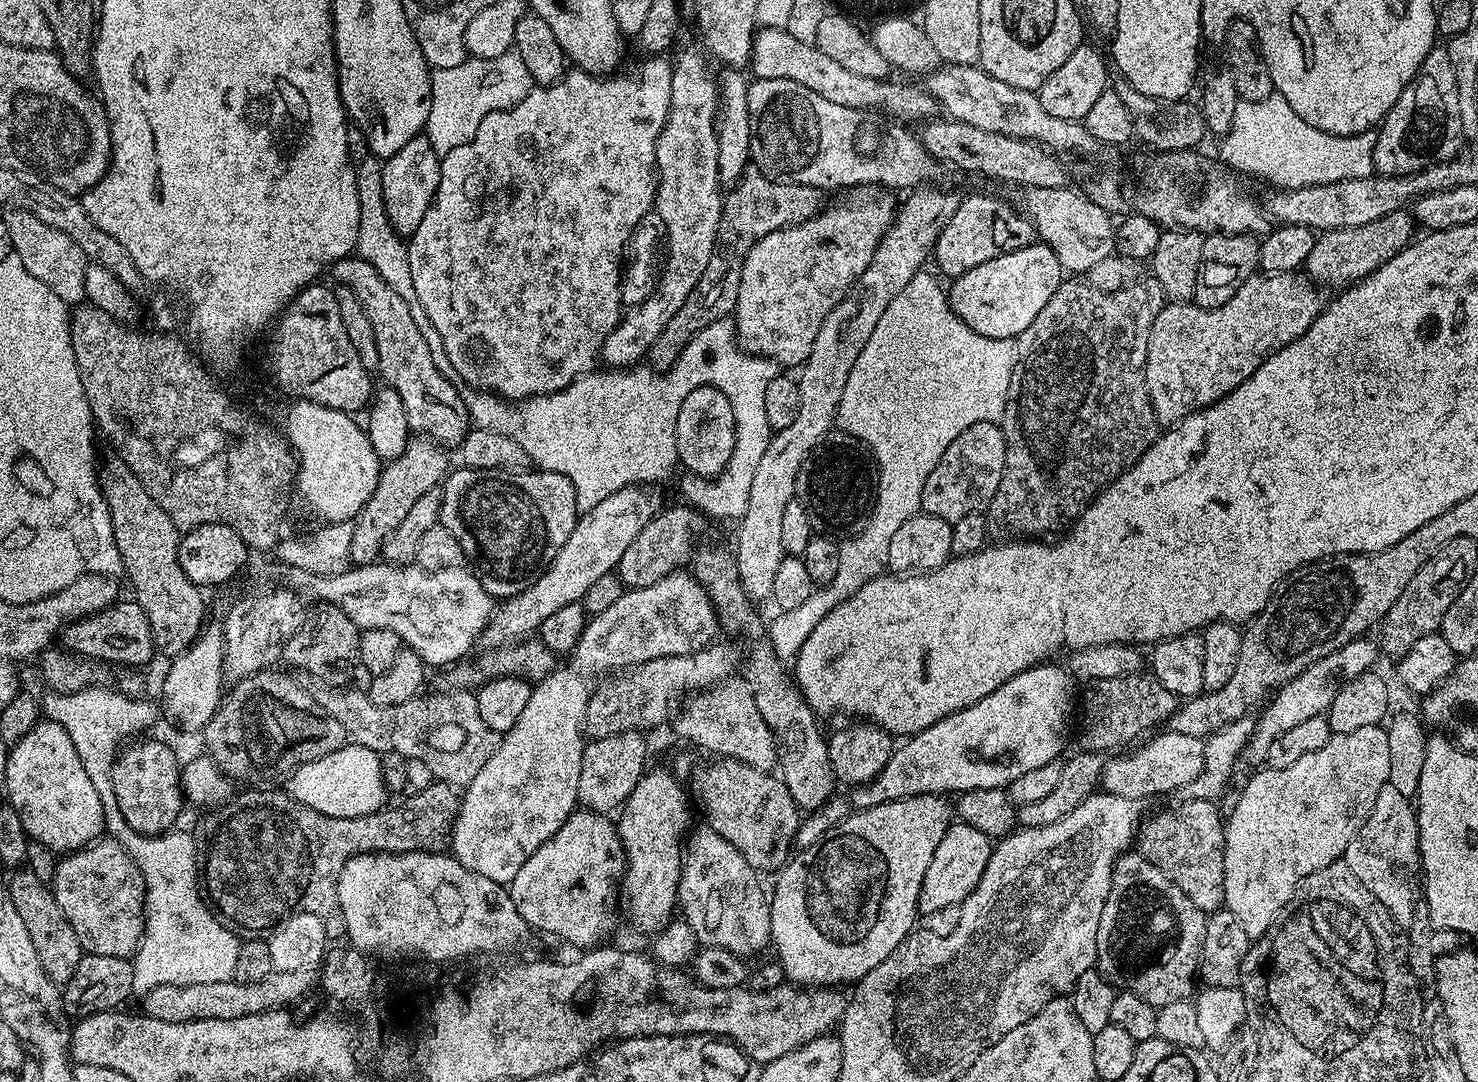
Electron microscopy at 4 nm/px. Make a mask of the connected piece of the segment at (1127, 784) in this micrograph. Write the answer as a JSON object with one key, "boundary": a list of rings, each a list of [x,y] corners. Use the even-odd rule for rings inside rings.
{"boundary":[[[1167,730],[1152,737],[1153,740],[1137,752],[1132,752],[1129,756],[1113,755],[1113,760],[1109,759],[1105,763],[1104,771],[1100,774],[1103,791],[1122,798],[1143,801],[1144,796],[1160,796],[1163,792],[1187,789],[1194,778],[1198,778],[1204,768],[1204,740],[1201,737]]]}

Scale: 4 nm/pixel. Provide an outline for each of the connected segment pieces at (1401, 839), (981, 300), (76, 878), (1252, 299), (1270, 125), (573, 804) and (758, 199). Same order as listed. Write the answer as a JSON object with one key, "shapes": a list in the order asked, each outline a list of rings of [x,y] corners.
{"shapes":[[[[1390,783],[1385,784],[1382,790],[1378,790],[1378,798],[1374,798],[1374,806],[1368,811],[1368,817],[1362,822],[1362,826],[1356,829],[1350,846],[1346,846],[1342,857],[1344,864],[1354,870],[1354,878],[1378,898],[1385,908],[1392,913],[1397,925],[1411,925],[1412,920],[1418,914],[1416,908],[1416,884],[1412,879],[1417,878],[1421,871],[1420,863],[1420,828],[1416,824],[1416,808],[1413,801],[1404,797]]],[[[1033,242],[1025,248],[990,258],[990,262],[982,262],[982,266],[974,266],[974,270],[955,277],[951,281],[952,289],[949,287],[946,292],[948,304],[970,330],[986,338],[1015,341],[1058,291],[1062,283],[1060,274],[1062,267],[1055,250],[1043,242]]],[[[101,838],[78,852],[67,853],[57,863],[54,891],[85,953],[128,958],[140,947],[146,921],[144,879],[117,840]]],[[[1296,272],[1252,274],[1234,298],[1217,308],[1168,302],[1150,326],[1144,385],[1157,421],[1175,426],[1184,417],[1234,391],[1268,356],[1294,342],[1322,310],[1317,289]]],[[[1279,94],[1261,100],[1240,100],[1234,110],[1233,124],[1223,133],[1222,139],[1219,159],[1229,169],[1269,180],[1280,190],[1366,178],[1373,175],[1377,167],[1374,162],[1375,131],[1359,132],[1356,136],[1332,136],[1298,118],[1290,102]]],[[[564,668],[553,670],[543,680],[535,681],[530,702],[522,710],[518,722],[499,737],[494,754],[486,758],[486,766],[474,774],[474,778],[463,789],[459,797],[459,808],[450,824],[451,855],[466,870],[490,878],[490,882],[511,885],[514,874],[522,868],[522,862],[542,846],[560,828],[571,812],[577,811],[578,778],[582,774],[582,754],[586,743],[586,721],[588,699],[593,689],[580,672]]],[[[755,166],[745,169],[743,176],[737,180],[733,191],[723,199],[720,209],[720,225],[716,235],[716,245],[710,254],[710,262],[706,262],[708,276],[706,278],[722,278],[732,280],[732,274],[742,274],[744,259],[749,250],[756,245],[761,236],[790,224],[807,220],[819,211],[821,193],[805,184],[789,184],[772,179]]]]}

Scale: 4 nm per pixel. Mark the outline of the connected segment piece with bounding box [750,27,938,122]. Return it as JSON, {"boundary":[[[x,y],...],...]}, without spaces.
{"boundary":[[[763,27],[757,31],[752,41],[751,68],[751,75],[755,79],[790,78],[790,82],[802,82],[802,86],[814,90],[814,94],[822,94],[822,98],[838,106],[857,110],[877,108],[888,116],[898,116],[902,120],[920,120],[919,122],[931,121],[938,112],[936,97],[923,87],[920,89],[912,84],[895,84],[892,78],[862,78],[862,74],[854,74],[846,70],[846,66],[838,66],[838,62],[834,62],[834,58],[829,58],[827,54],[822,54],[815,43],[798,42],[794,34],[781,28]]]}

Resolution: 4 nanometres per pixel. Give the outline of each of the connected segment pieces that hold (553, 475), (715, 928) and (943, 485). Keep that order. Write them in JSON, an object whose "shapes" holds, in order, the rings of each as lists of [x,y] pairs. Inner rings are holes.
{"shapes":[[[[466,467],[459,471],[449,471],[443,481],[440,523],[458,538],[465,557],[476,556],[475,567],[496,579],[485,579],[485,590],[493,598],[507,598],[514,588],[504,580],[531,577],[570,538],[578,519],[576,491],[570,478],[557,472]]],[[[701,826],[696,833],[694,832],[687,837],[686,851],[682,856],[680,869],[678,904],[682,912],[684,908],[682,919],[690,926],[690,930],[701,945],[721,948],[741,958],[749,958],[748,956],[754,955],[755,952],[762,951],[764,944],[766,948],[772,934],[770,926],[772,905],[769,893],[766,888],[764,892],[763,886],[760,885],[761,877],[756,869],[748,865],[746,858],[742,858],[742,854],[738,854],[738,850],[734,850],[734,846],[730,846],[730,842],[726,842],[724,836],[718,835],[714,829],[707,826]]],[[[979,420],[974,426],[966,426],[950,446],[946,454],[938,458],[938,466],[930,470],[926,486],[922,486],[920,512],[954,521],[966,514],[984,512],[1002,482],[1006,466],[1006,438],[1003,427],[991,420]]]]}

